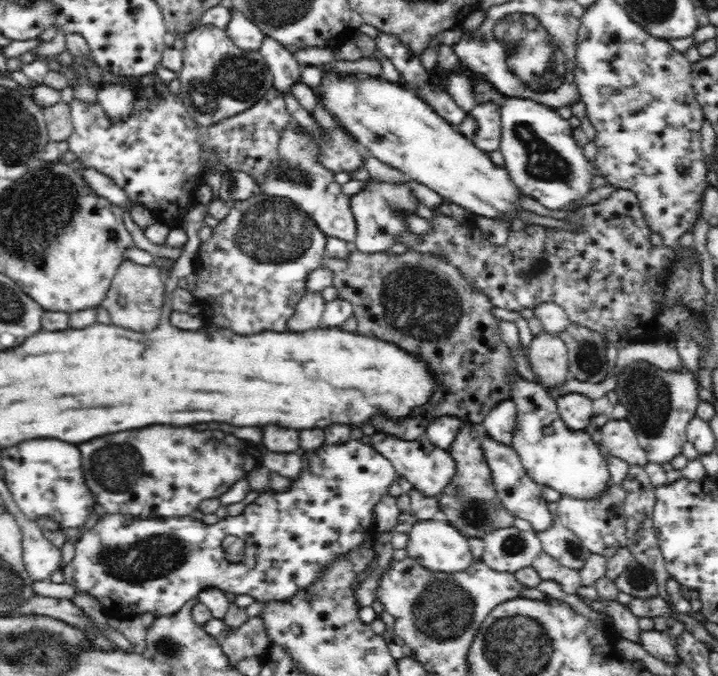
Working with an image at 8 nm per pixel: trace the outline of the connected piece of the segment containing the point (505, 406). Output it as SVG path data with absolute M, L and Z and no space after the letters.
M512 399L500 401L482 421L486 435L494 441L511 446L516 426L517 408Z

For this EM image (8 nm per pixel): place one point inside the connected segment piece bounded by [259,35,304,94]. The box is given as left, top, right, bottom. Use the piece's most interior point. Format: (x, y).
(286, 71)

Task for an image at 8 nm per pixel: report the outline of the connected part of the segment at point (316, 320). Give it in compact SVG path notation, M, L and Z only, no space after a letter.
M320 292L306 293L296 304L295 311L288 319L287 330L306 332L306 330L314 330L320 327L325 304L326 301Z

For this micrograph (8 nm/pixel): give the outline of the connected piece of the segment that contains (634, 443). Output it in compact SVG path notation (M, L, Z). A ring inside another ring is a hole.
M610 419L601 426L602 443L612 456L617 456L629 465L644 466L649 460L644 448L638 444L636 431L626 419Z

